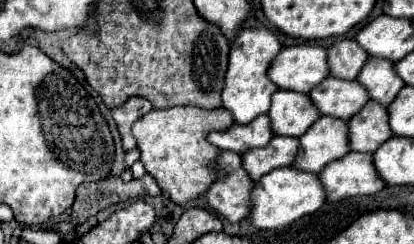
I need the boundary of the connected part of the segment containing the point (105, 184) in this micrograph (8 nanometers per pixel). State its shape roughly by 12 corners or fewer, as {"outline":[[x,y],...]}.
{"outline":[[148,173],[122,183],[108,177],[76,191],[72,221],[80,225],[120,201],[158,193]]}

